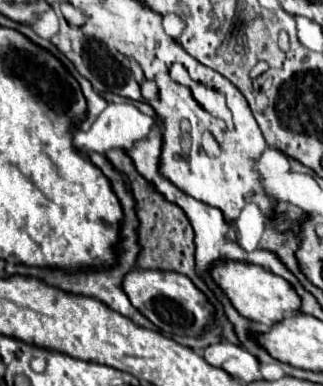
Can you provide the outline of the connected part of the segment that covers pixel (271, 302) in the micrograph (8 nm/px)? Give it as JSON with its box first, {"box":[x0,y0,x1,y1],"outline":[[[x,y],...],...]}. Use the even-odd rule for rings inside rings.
{"box":[208,261,300,329],"outline":[[[214,261],[214,265],[210,265],[208,271],[214,283],[224,291],[228,301],[234,305],[234,309],[242,317],[254,321],[256,325],[262,325],[264,329],[284,319],[284,315],[300,311],[300,297],[296,295],[296,291],[282,277],[262,269],[260,265],[250,265],[244,261]]]}

